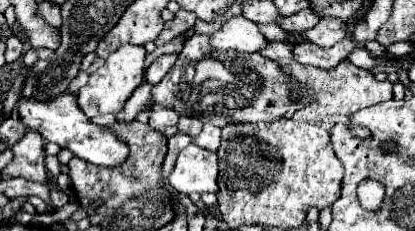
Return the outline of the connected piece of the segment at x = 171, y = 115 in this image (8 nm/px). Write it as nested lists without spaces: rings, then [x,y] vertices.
[[[155,104],[151,108],[151,118],[149,118],[149,126],[153,126],[155,130],[159,132],[165,132],[169,126],[175,126],[177,124],[177,118],[179,114],[175,110],[169,110],[165,106],[159,106]]]

